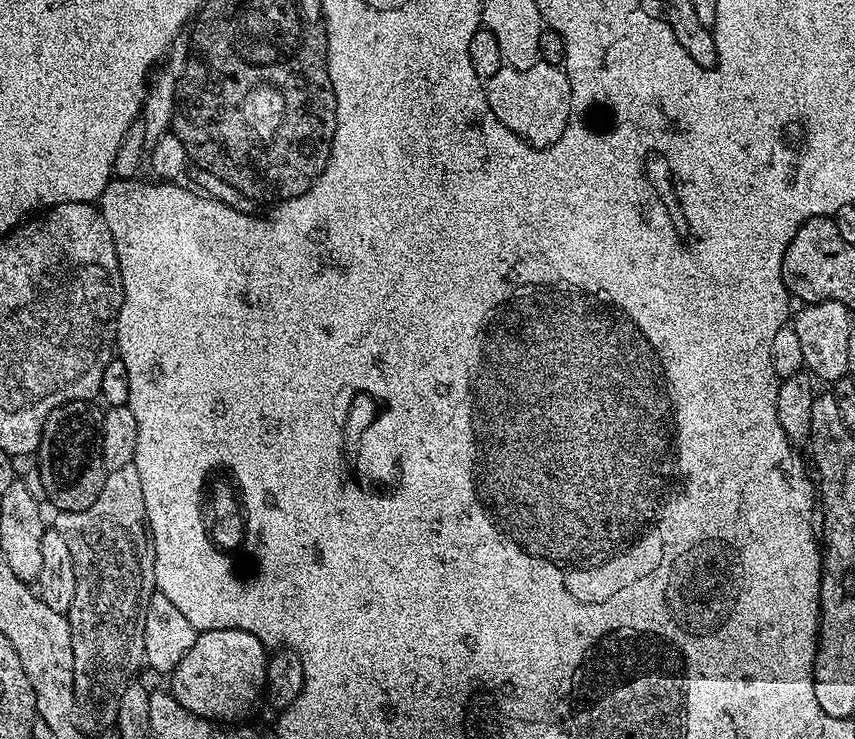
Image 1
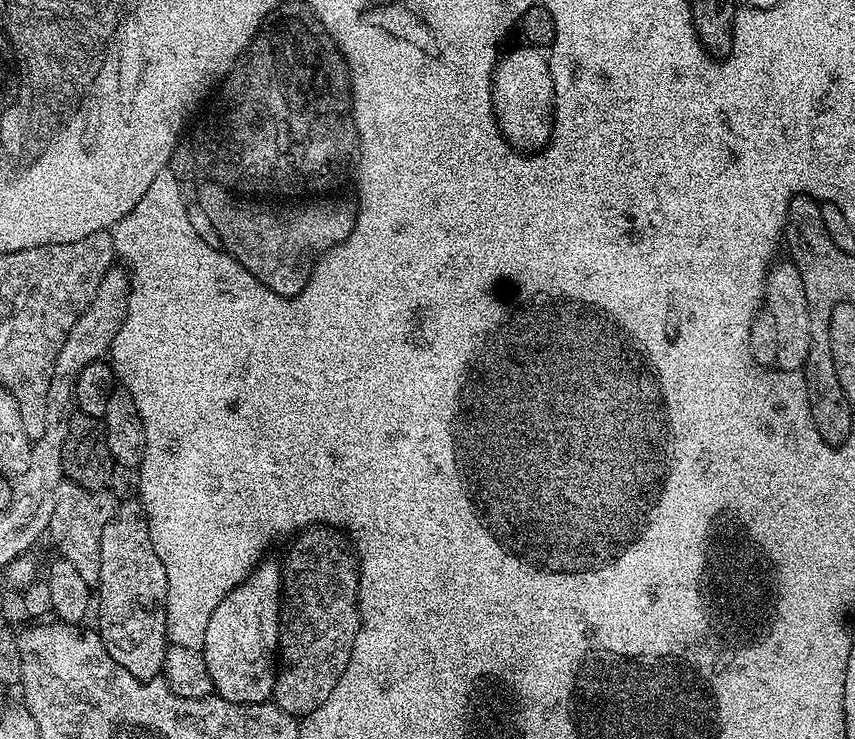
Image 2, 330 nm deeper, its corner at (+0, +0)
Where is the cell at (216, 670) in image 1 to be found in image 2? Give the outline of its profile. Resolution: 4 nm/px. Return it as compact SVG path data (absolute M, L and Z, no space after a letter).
M265 558L257 564L255 571L251 572L237 588L222 602L218 602L218 610L210 614L210 623L206 625L206 638L204 639L203 654L206 662L206 670L210 670L210 678L215 695L221 696L226 702L235 704L262 704L272 700L272 691L276 685L276 673L278 671L278 649L280 646L280 602L282 599L282 568L279 563L276 564L271 558Z

